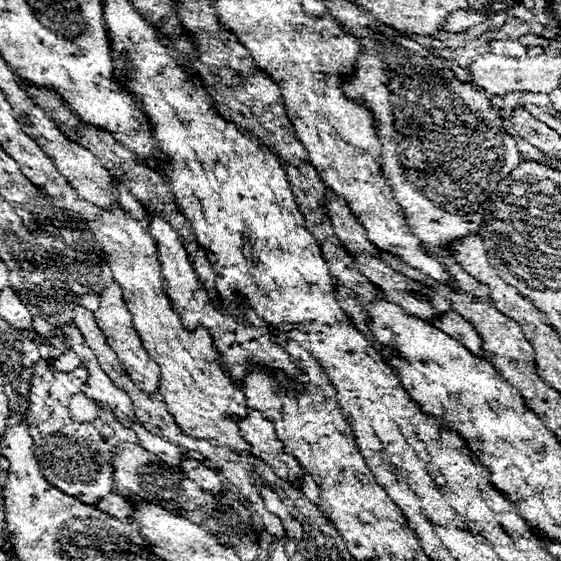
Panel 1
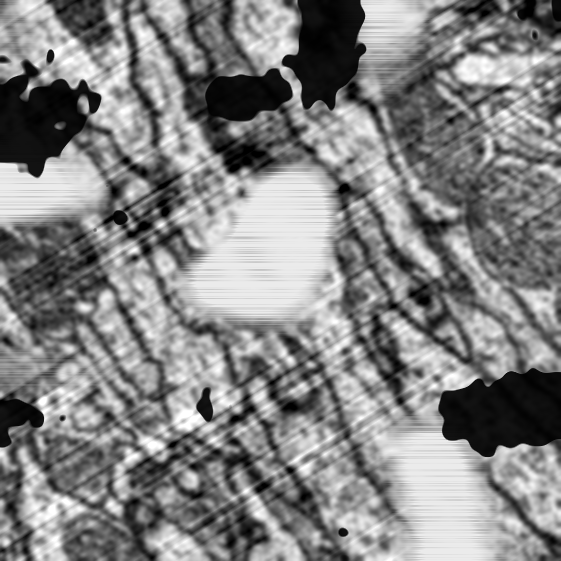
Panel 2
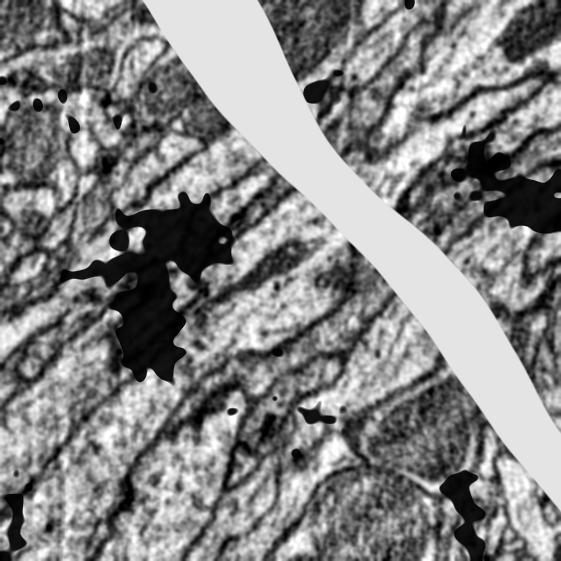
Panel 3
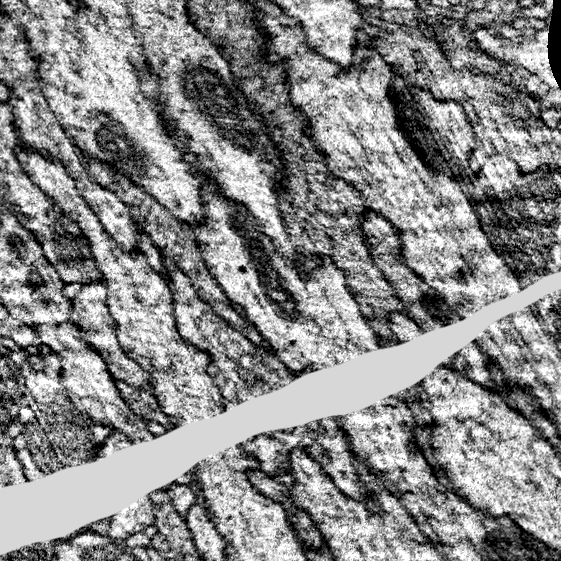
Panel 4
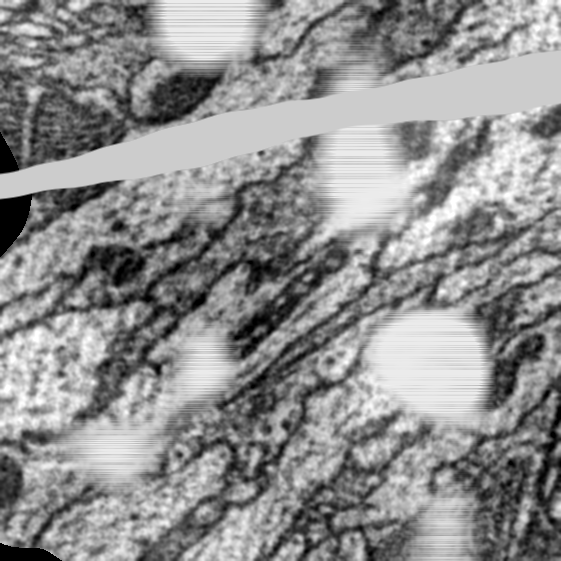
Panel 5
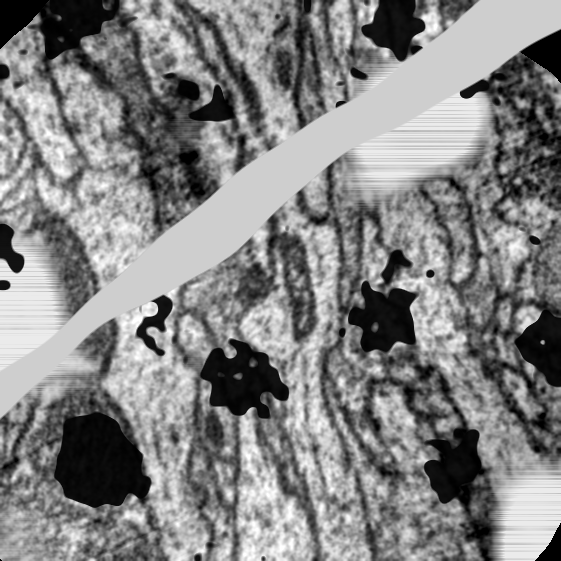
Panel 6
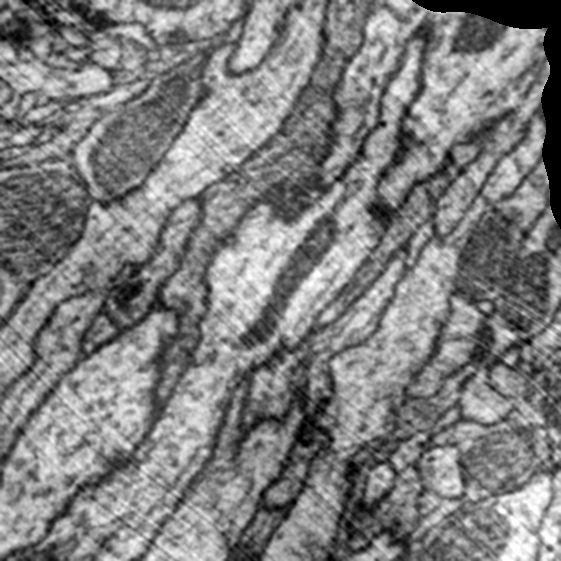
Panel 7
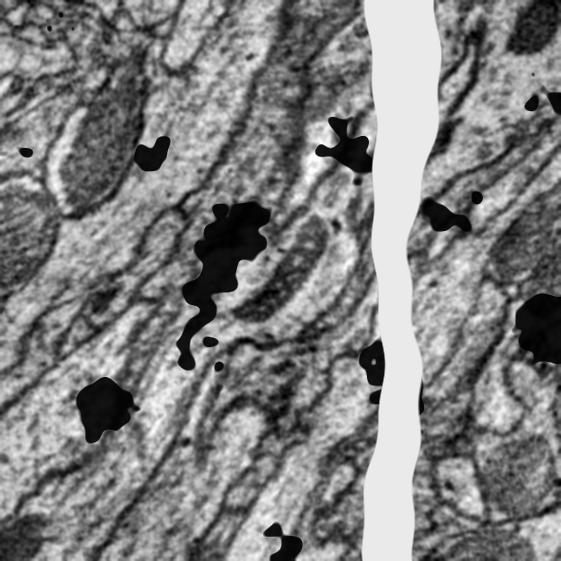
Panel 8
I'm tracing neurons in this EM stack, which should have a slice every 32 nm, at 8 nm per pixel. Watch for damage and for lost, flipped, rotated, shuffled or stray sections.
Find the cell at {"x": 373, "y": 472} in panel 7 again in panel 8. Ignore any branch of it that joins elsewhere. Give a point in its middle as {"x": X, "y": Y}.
{"x": 343, "y": 476}

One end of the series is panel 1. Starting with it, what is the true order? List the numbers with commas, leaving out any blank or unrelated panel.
1, 2, 3, 7, 8, 6, 5, 4

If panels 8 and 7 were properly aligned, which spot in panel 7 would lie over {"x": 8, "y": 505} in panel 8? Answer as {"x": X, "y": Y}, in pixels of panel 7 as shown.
{"x": 39, "y": 527}

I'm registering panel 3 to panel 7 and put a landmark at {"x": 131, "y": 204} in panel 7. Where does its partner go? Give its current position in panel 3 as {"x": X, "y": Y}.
{"x": 353, "y": 424}

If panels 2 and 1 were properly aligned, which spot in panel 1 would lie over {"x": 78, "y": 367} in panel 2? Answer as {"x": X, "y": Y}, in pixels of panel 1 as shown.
{"x": 77, "y": 356}

